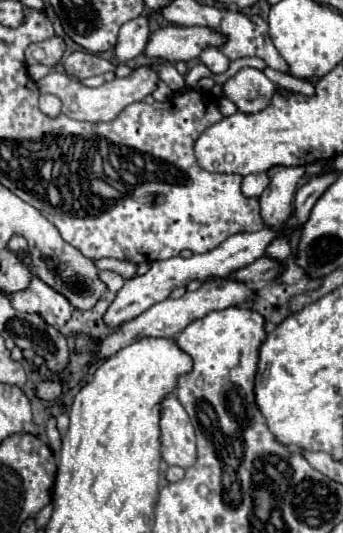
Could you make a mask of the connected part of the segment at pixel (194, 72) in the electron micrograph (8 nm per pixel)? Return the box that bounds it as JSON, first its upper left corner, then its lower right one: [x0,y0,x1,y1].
[186,64,212,88]

